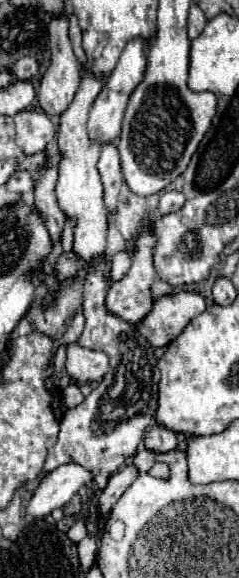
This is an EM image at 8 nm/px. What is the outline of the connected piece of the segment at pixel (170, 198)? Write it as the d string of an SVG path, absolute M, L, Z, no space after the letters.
M170 191L170 193L164 193L160 197L160 203L158 203L158 213L160 215L166 215L166 213L174 213L178 211L182 205L184 205L184 195L178 193L178 191Z

